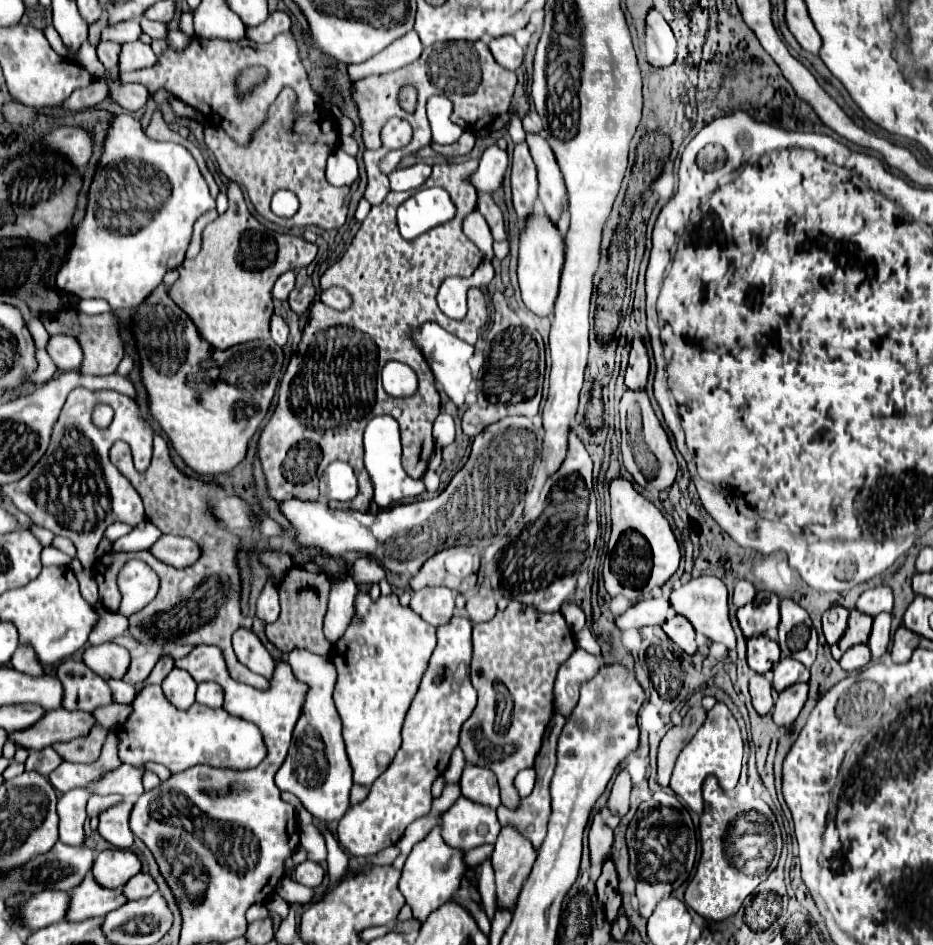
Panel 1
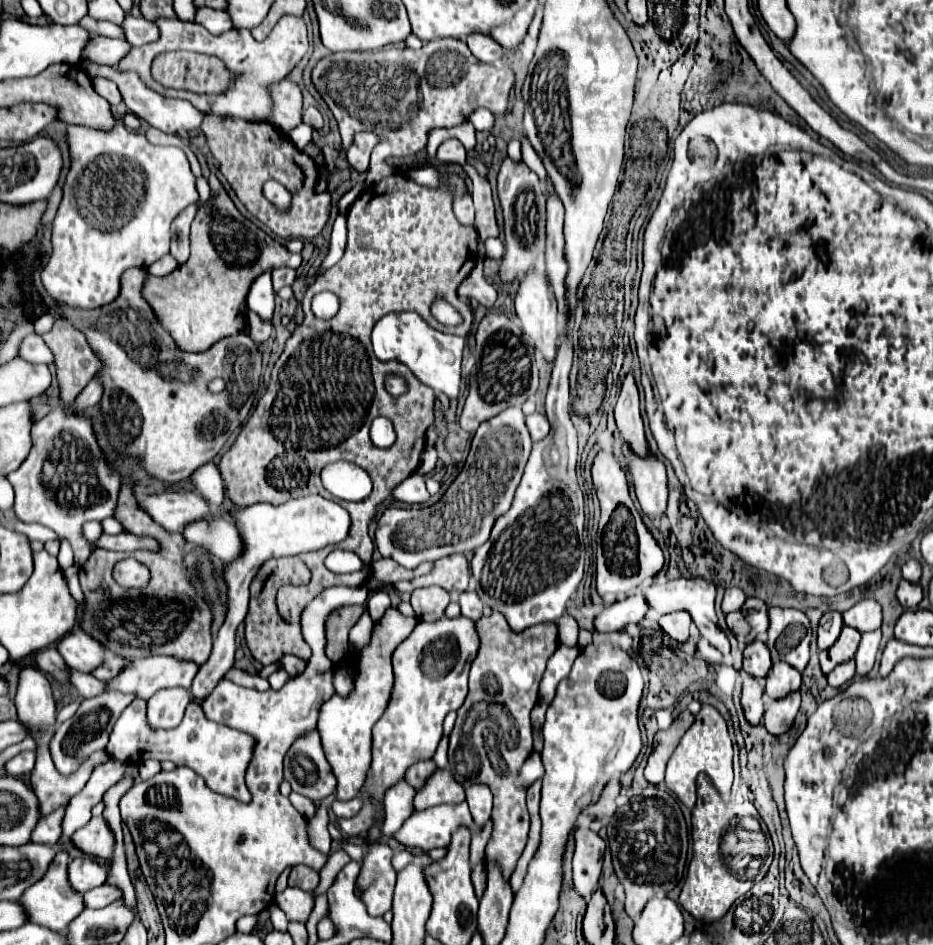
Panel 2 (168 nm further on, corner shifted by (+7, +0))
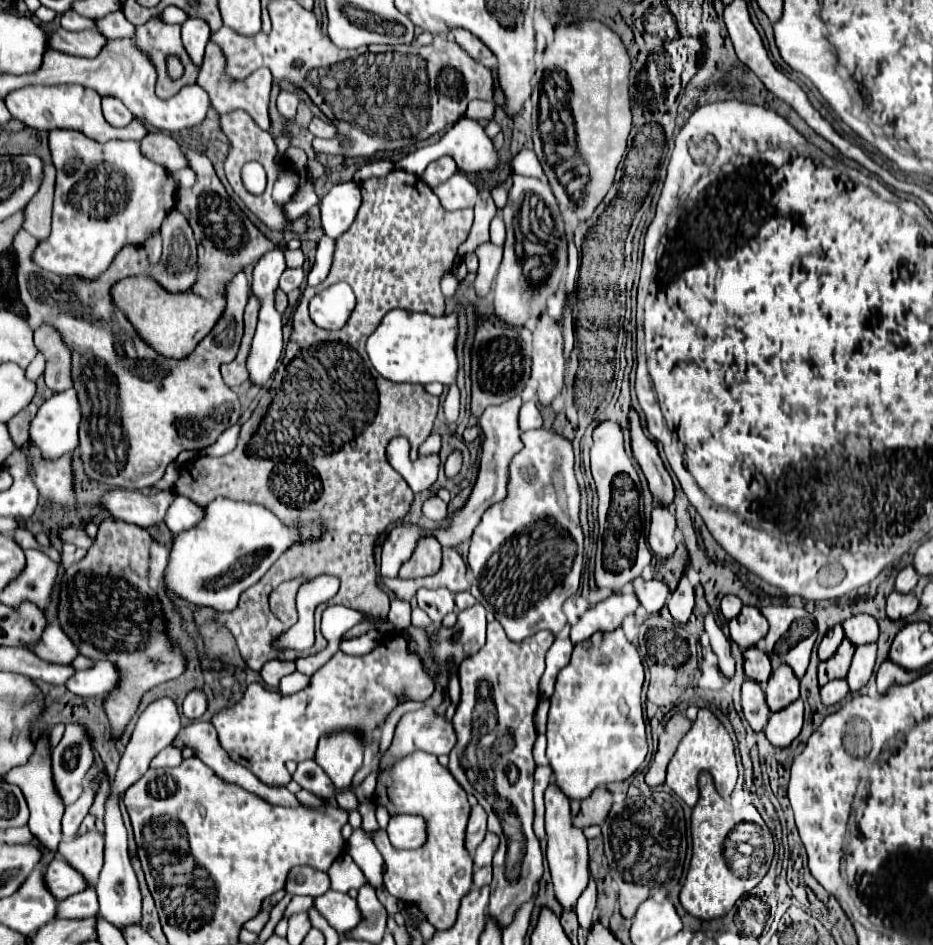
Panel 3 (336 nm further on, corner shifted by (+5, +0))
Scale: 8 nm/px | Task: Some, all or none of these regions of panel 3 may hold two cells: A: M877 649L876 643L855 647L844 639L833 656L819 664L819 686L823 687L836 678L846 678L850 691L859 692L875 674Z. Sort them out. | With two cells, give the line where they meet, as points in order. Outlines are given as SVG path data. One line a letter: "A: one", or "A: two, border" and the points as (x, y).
A: two, border (856, 647), (850, 662), (846, 677)

